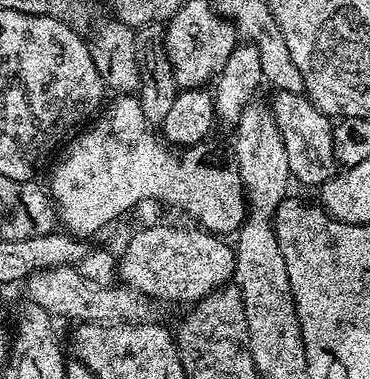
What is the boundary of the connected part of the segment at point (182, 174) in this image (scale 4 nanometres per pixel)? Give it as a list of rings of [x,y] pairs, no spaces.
[[[122,93],[115,99],[118,100],[107,102],[97,118],[65,144],[62,160],[50,175],[48,190],[59,224],[75,237],[87,237],[132,210],[141,199],[155,199],[170,207],[183,207],[199,228],[219,237],[237,232],[248,210],[237,167],[228,163],[226,167],[205,142],[185,150],[175,149],[149,131],[133,94]]]

